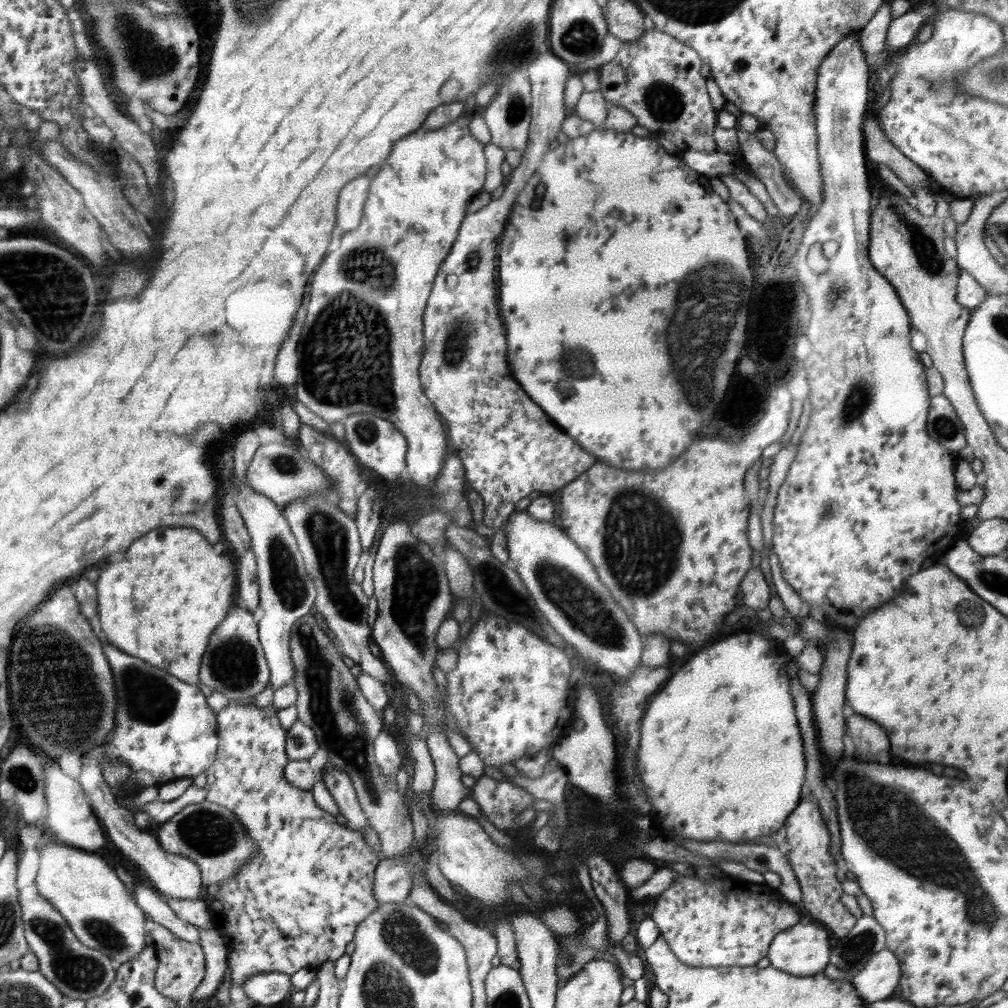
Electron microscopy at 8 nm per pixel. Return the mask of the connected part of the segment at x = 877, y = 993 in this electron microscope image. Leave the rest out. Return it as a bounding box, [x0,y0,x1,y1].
[851,948,901,1002]

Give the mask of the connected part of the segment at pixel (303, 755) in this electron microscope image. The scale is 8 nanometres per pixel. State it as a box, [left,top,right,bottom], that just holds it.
[285,719,319,760]

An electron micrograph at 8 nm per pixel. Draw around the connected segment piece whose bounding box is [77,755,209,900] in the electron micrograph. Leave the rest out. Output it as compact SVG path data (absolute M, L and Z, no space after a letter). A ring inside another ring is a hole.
M84 755L81 758L80 776L77 782L88 797L91 808L96 818L103 826L105 834L116 844L116 848L130 858L134 864L140 866L142 874L148 878L148 883L156 889L160 895L168 895L177 899L202 899L207 900L208 894L200 896L201 886L201 870L198 869L192 860L188 860L176 854L165 852L158 843L158 839L154 835L150 835L138 829L133 823L133 812L118 804L117 794L104 784L104 777L97 759L91 758L90 755Z

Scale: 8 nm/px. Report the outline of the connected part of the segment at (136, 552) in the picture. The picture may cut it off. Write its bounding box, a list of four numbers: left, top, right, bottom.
[98,527,237,685]

